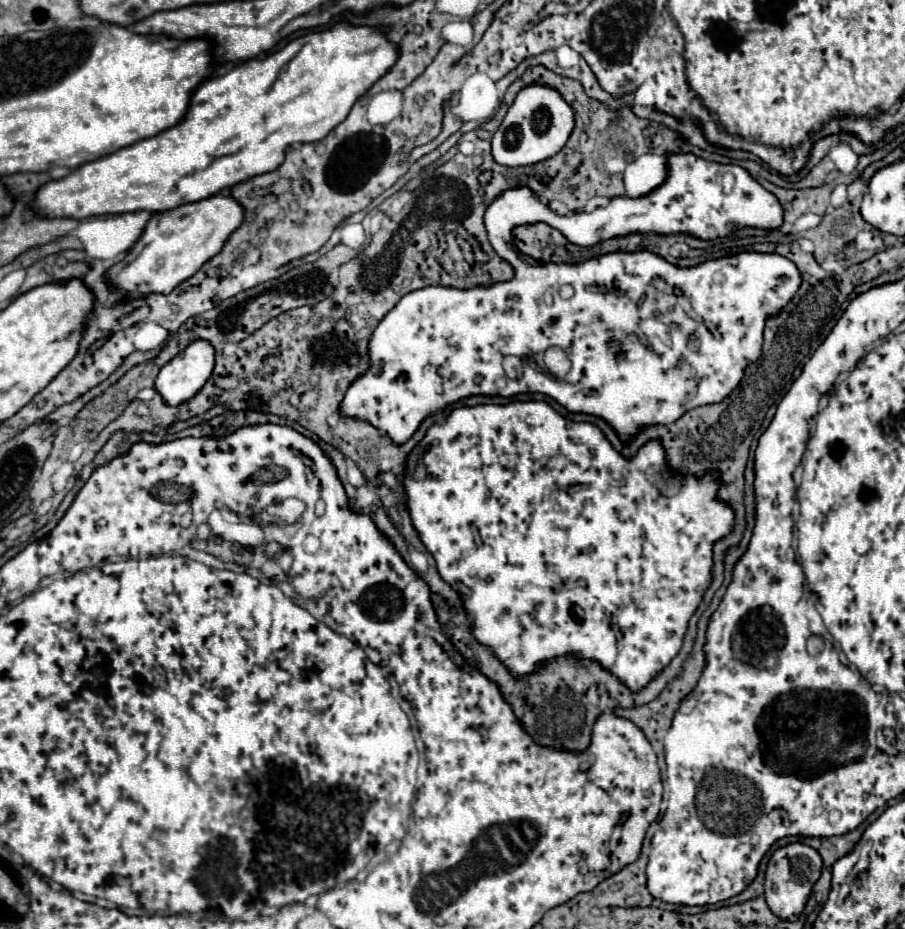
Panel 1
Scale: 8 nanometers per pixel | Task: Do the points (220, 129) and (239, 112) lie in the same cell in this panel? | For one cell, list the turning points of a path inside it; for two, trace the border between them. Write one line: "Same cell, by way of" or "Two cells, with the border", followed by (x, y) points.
Same cell, by way of (228, 123)

